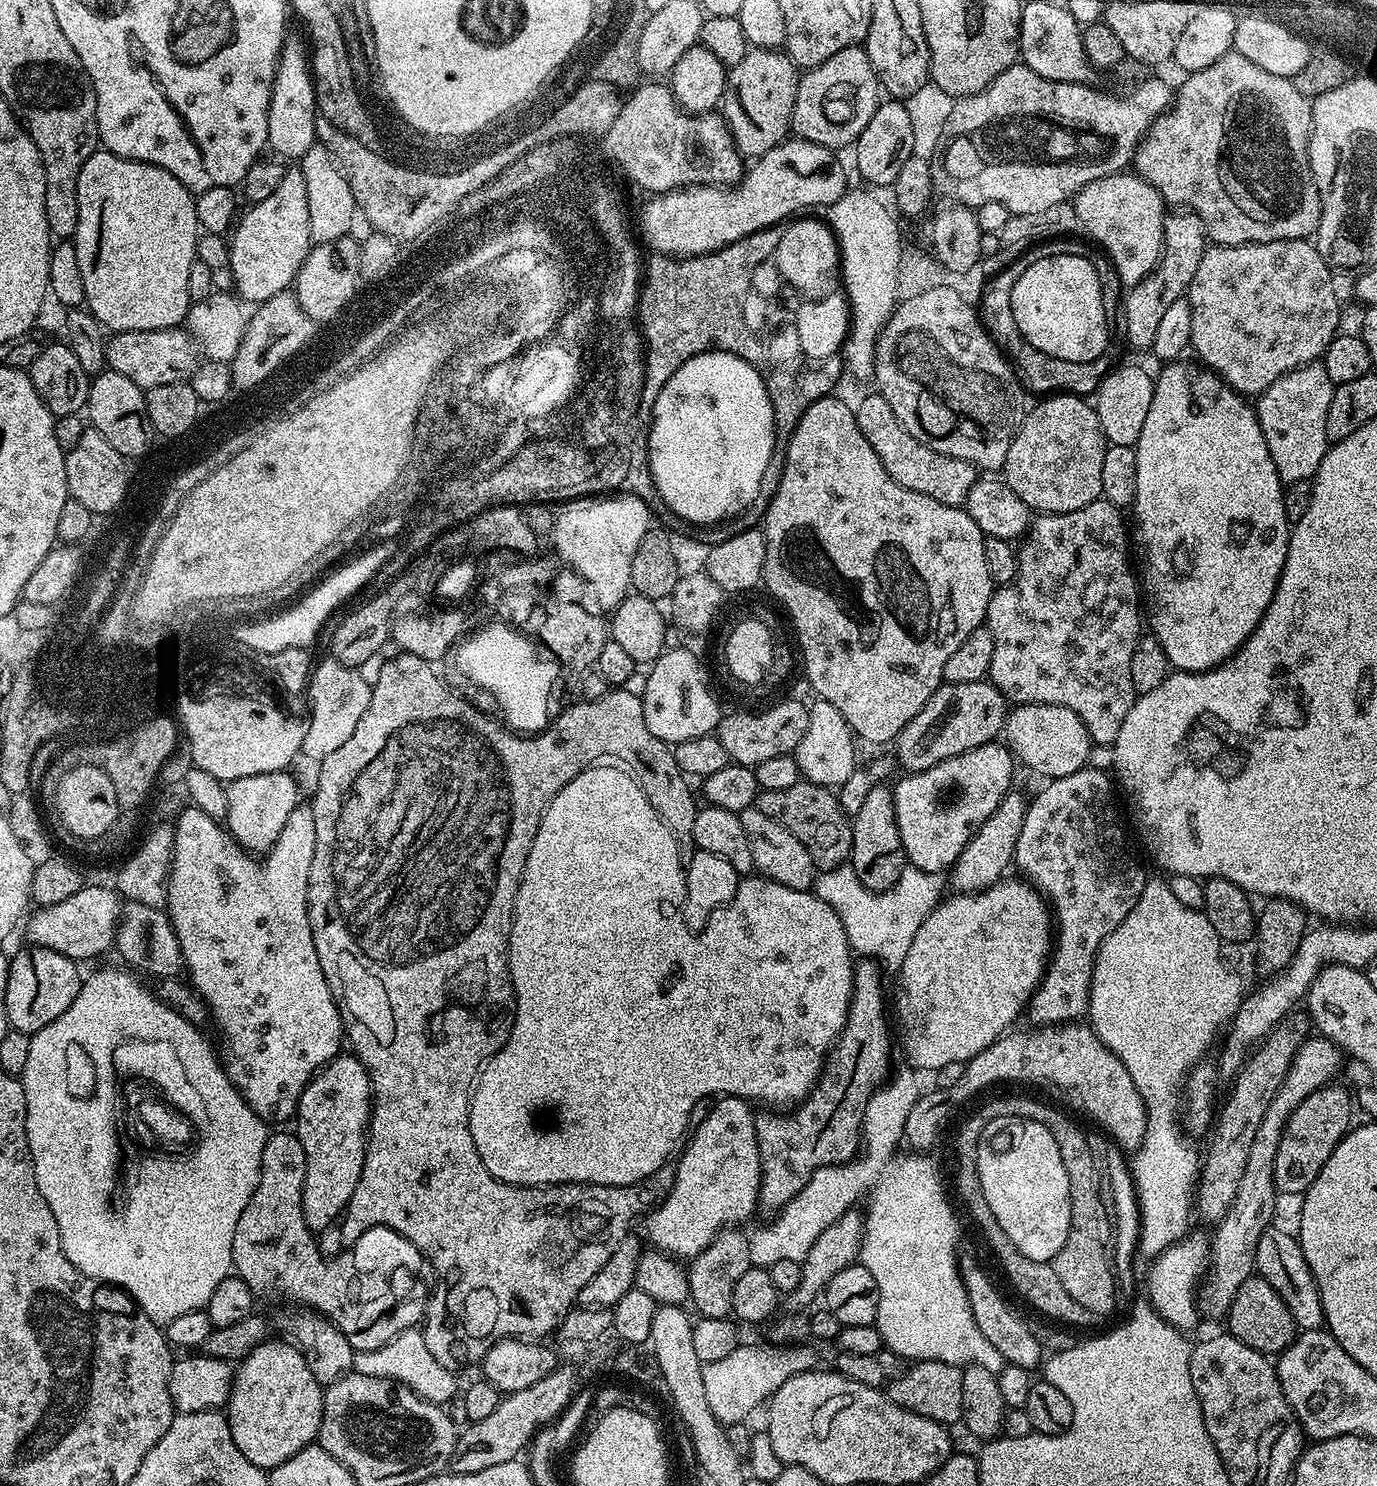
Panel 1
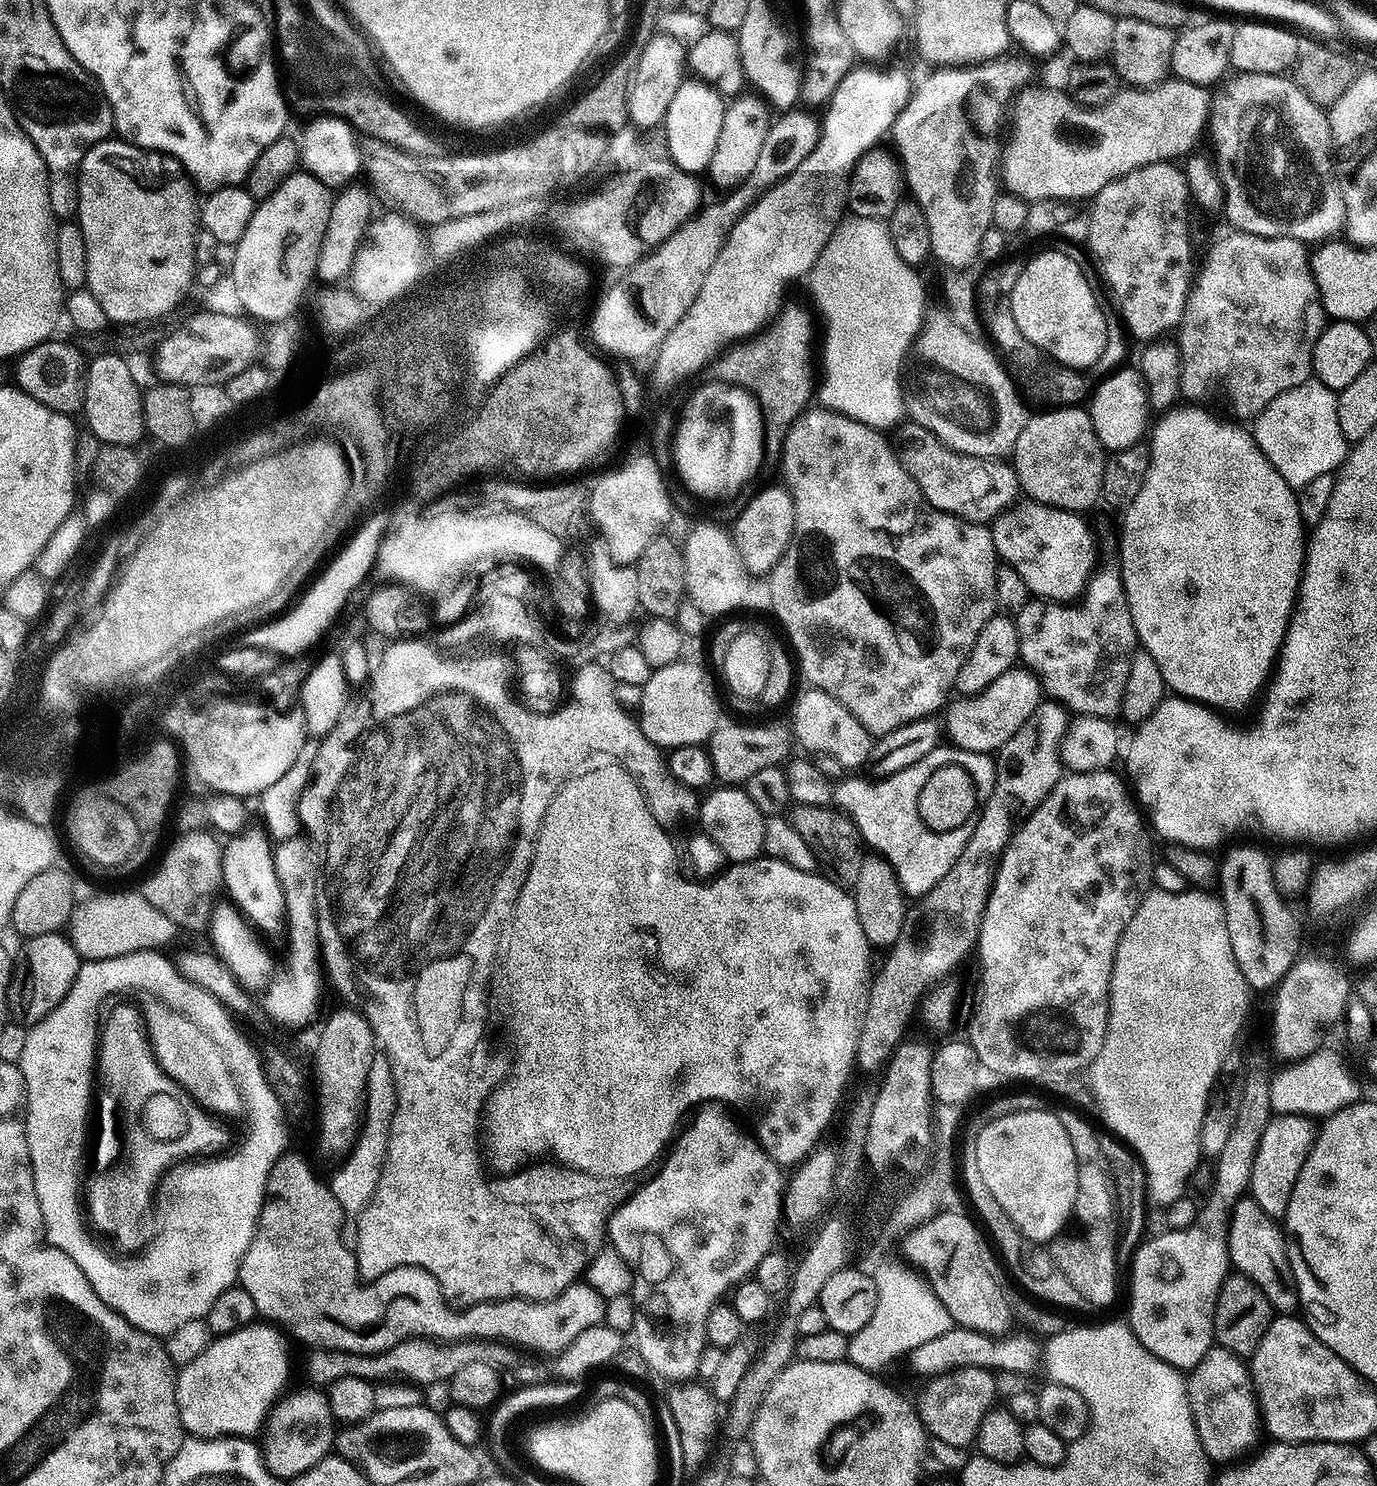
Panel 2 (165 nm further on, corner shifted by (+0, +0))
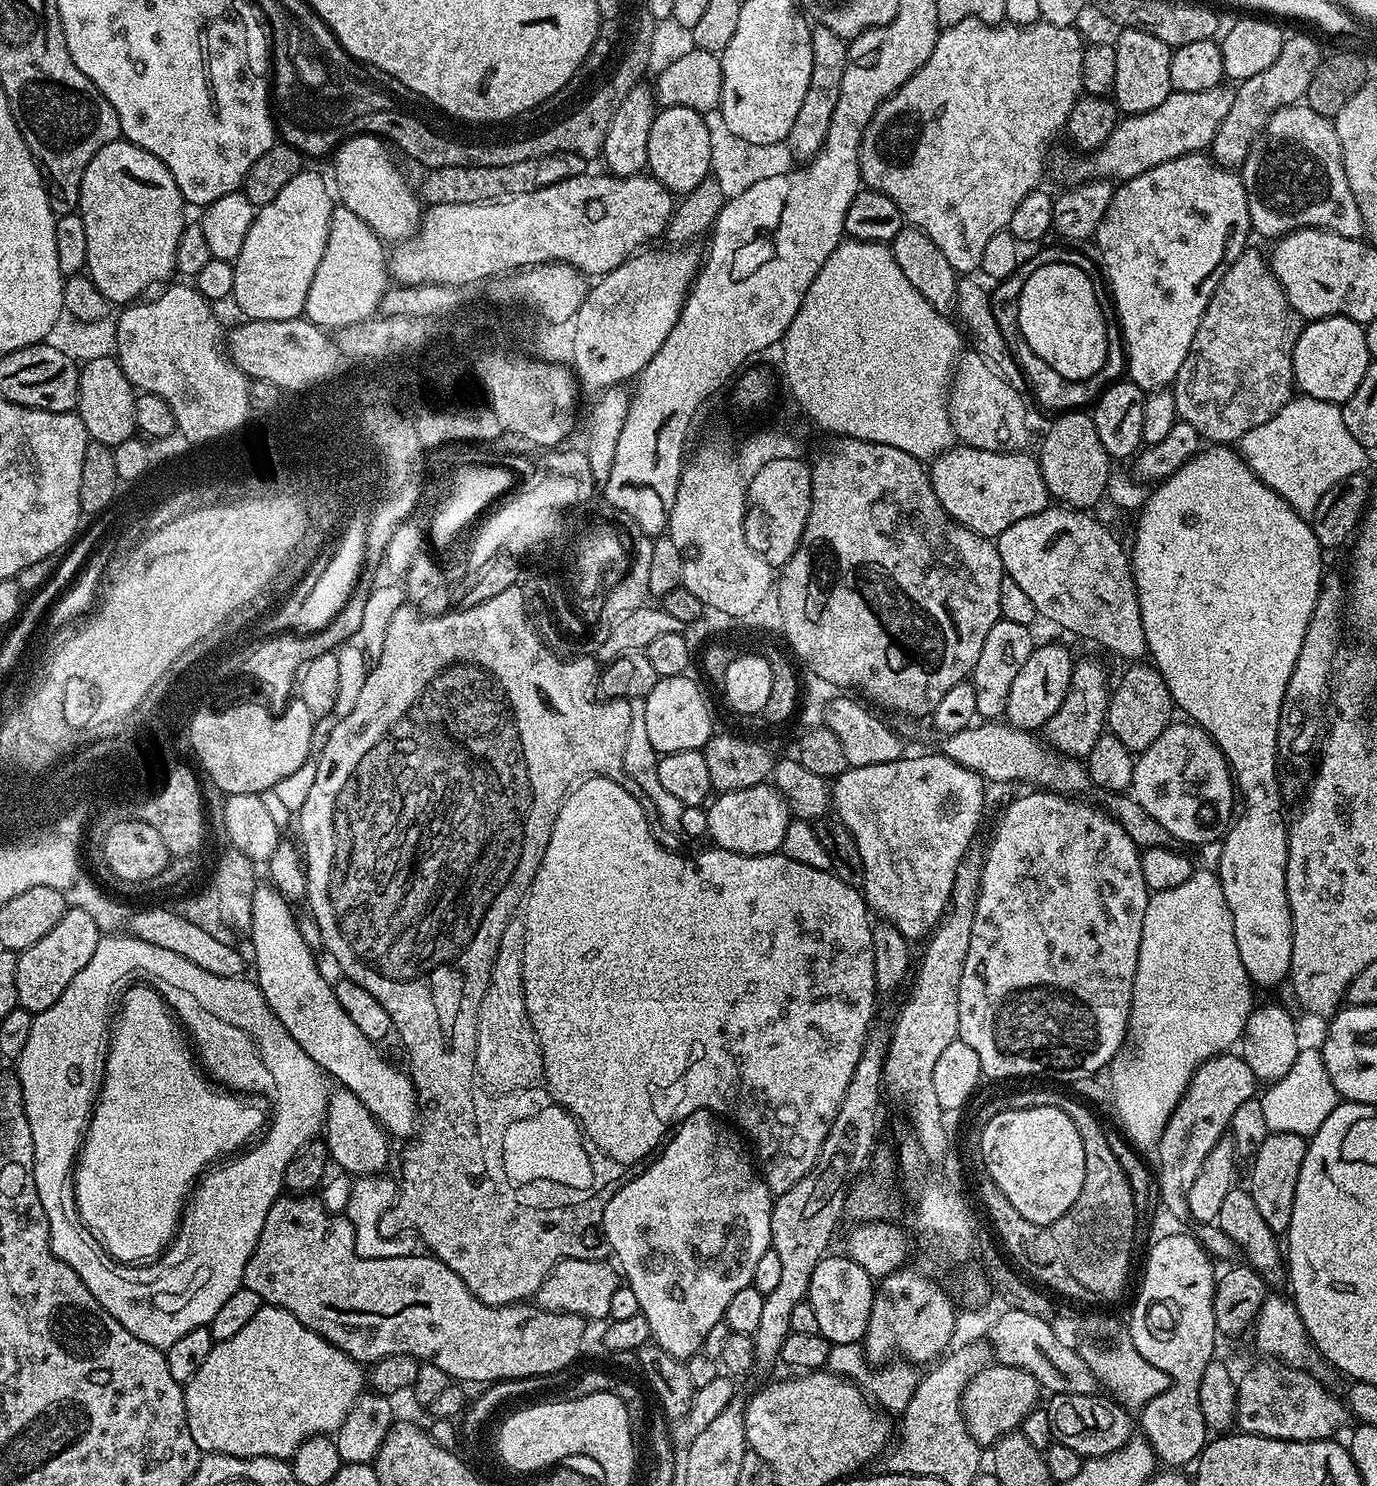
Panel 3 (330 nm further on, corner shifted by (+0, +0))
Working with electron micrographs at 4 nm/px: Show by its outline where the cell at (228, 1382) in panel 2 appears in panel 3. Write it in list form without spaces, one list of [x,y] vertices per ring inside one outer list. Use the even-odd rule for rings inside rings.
[[[264,1304],[234,1338],[215,1341],[198,1374],[183,1385],[186,1422],[190,1426],[190,1438],[194,1438],[201,1453],[269,1456],[287,1461],[304,1440],[321,1434],[336,1434],[365,1388],[366,1372],[361,1361],[352,1359],[314,1330],[302,1326],[290,1310]]]

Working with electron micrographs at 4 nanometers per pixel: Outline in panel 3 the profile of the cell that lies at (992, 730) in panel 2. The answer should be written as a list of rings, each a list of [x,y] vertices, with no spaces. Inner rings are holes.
[[[1060,644],[1033,647],[1030,658],[1026,658],[1022,670],[1018,670],[1017,676],[1014,677],[1014,686],[1010,686],[1010,698],[1004,711],[1007,723],[1013,728],[1021,728],[1024,732],[1043,729],[1066,698],[1073,663],[1074,656]]]

